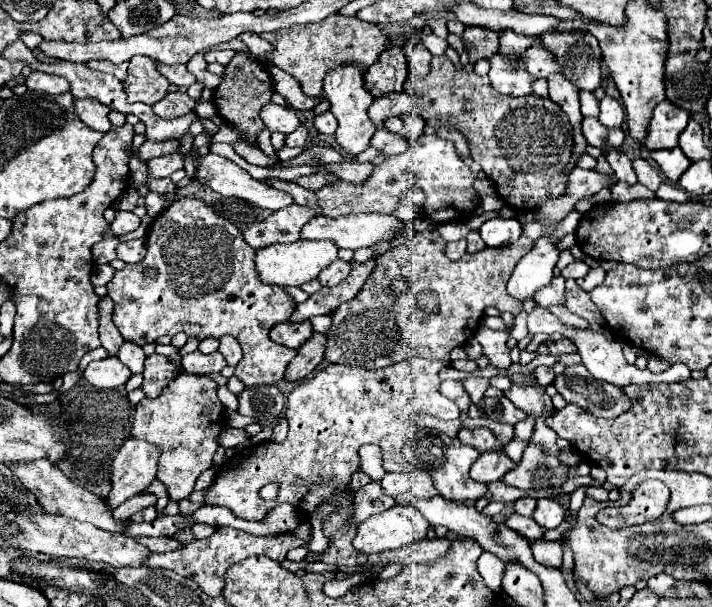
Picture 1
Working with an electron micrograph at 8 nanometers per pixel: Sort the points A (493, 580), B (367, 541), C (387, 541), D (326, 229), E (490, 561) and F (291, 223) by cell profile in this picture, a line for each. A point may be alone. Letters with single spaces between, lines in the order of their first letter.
A E
B C
D
F

